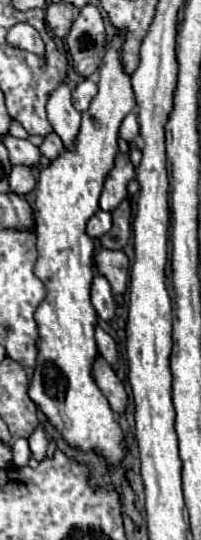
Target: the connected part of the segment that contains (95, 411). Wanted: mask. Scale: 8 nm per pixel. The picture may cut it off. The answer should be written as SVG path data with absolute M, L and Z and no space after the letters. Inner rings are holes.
M121 33L115 35L113 43L109 45L103 67L99 69L101 81L99 81L99 93L91 101L89 111L83 113L81 131L77 135L75 151L65 151L61 157L53 159L49 167L41 169L39 181L37 181L37 265L35 275L45 283L47 297L35 311L35 321L39 327L39 339L37 339L37 363L35 371L29 383L29 399L37 405L39 411L45 413L47 421L63 435L69 447L75 447L79 451L93 451L109 467L117 467L125 453L125 437L119 429L119 423L115 421L115 415L109 407L109 401L99 391L99 387L93 381L91 367L99 355L97 343L95 343L95 327L97 327L97 313L89 299L89 289L93 281L93 251L95 245L91 237L85 233L85 225L89 217L99 211L99 195L105 181L105 175L113 167L113 159L117 155L117 137L119 137L119 125L123 117L135 109L133 105L133 89L129 85L129 75L125 69L121 69Z

